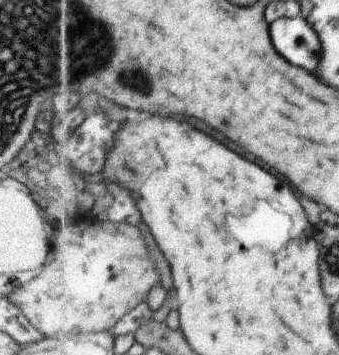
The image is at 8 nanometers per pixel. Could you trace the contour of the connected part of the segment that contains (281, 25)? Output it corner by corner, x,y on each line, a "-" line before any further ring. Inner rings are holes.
280,18
271,27
272,39
288,61
294,65
304,65
312,71
319,68
323,59
323,41
307,18

